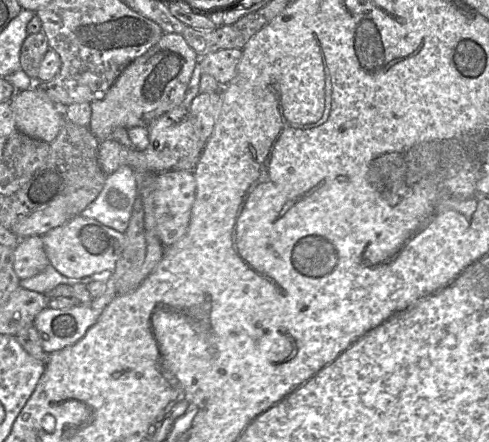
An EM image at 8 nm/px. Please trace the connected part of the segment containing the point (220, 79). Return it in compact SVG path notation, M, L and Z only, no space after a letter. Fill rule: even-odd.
M222 49L200 57L198 64L201 74L211 75L221 86L225 86L235 77L241 57L241 49Z

